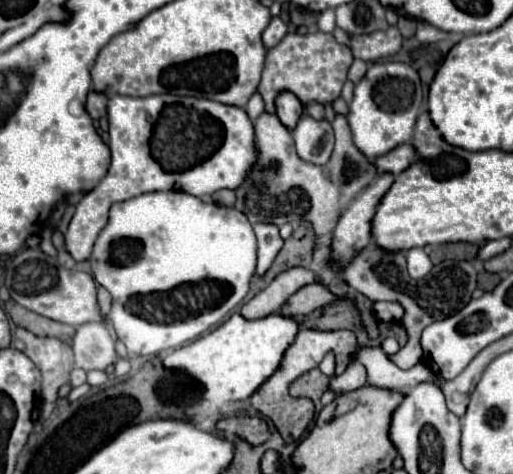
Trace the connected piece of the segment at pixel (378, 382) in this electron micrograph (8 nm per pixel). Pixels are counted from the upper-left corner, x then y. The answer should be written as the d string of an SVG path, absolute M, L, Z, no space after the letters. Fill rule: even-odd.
M364 347L358 351L356 359L366 367L368 371L368 385L388 389L388 391L408 391L410 387L432 381L432 373L426 365L418 363L412 369L400 369L392 363L392 359L384 353L382 347Z

